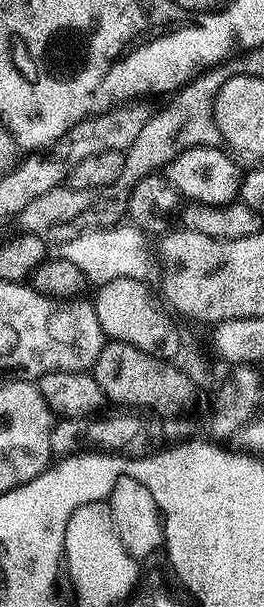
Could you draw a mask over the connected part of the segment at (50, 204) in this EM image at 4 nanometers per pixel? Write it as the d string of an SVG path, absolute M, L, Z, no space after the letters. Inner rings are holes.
M231 58L213 68L207 68L201 74L182 85L162 109L151 111L144 130L136 137L136 142L126 149L124 170L112 186L100 186L96 190L76 190L69 186L59 186L41 192L32 198L22 211L17 213L18 228L30 232L44 241L62 245L66 240L76 238L82 232L92 232L96 228L113 228L126 216L126 203L136 182L145 176L153 176L163 166L175 160L184 150L193 148L216 148L223 143L220 130L213 117L214 100L218 91L230 78L238 75L236 70L247 71L245 59Z

